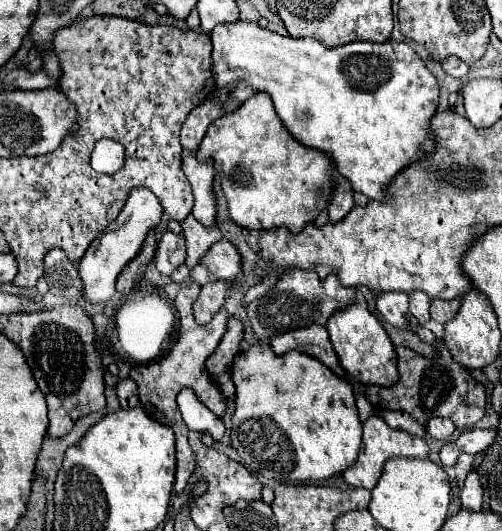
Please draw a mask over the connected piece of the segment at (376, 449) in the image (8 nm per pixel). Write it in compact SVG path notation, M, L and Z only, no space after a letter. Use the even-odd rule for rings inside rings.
M373 415L369 421L365 421L363 425L363 445L359 451L359 459L353 467L349 467L343 473L343 479L353 485L353 487L363 487L363 489L373 489L383 473L383 465L393 459L393 457L419 457L425 459L429 455L429 447L425 443L425 439L415 437L407 431L399 431L399 429L391 429L385 419L381 415Z

